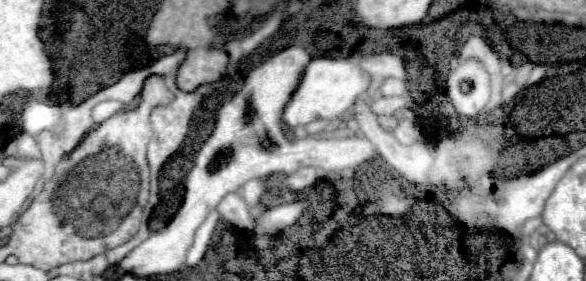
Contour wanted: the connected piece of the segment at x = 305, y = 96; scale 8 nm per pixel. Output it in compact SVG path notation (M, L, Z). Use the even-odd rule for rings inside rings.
M325 56L313 58L307 64L307 70L303 72L303 78L297 90L293 92L289 104L285 106L283 122L289 128L297 128L297 126L307 126L309 122L319 118L327 118L327 120L341 118L351 110L351 106L367 88L369 88L369 76L359 66L343 58L325 58Z

